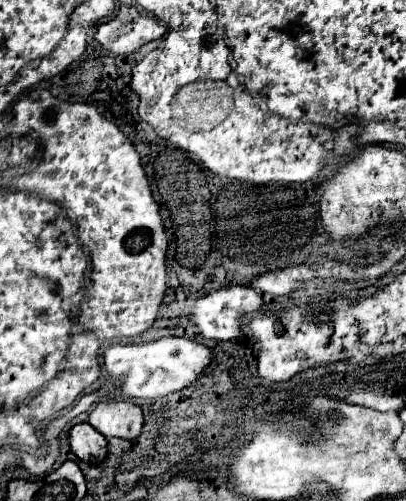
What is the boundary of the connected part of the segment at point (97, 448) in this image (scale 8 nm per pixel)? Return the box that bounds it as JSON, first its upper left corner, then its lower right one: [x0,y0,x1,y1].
[69,423,107,463]

